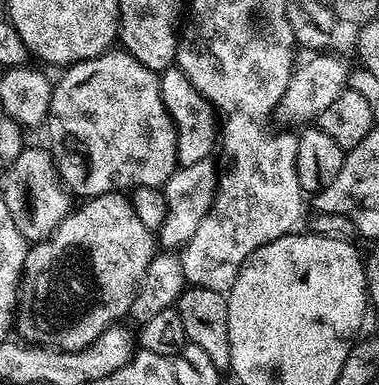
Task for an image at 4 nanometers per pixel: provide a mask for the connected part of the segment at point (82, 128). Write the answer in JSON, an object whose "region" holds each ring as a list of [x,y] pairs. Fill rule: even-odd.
{"region":[[[124,49],[104,51],[99,57],[68,64],[62,71],[65,72],[61,80],[53,83],[53,96],[49,102],[47,147],[65,190],[74,196],[92,197],[118,189],[164,188],[179,164],[177,130],[163,105],[158,72],[147,69],[147,65],[139,65],[139,61],[135,61],[135,57],[131,57]],[[73,143],[77,143],[85,158],[78,163],[73,163]]]}

